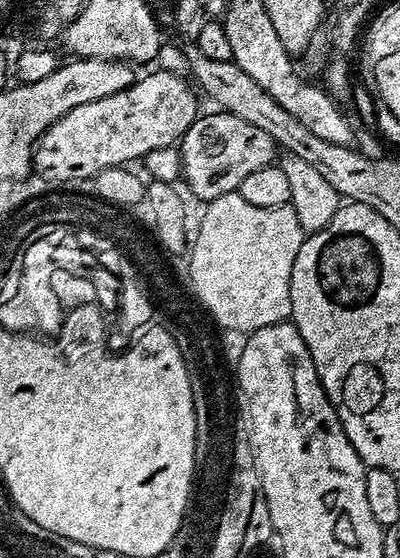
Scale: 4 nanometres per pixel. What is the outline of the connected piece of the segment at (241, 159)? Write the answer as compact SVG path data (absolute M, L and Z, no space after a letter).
M201 113L196 117L178 143L183 185L188 185L189 195L201 198L204 204L213 202L218 196L237 193L246 176L258 172L258 168L273 165L278 158L276 142L262 132L262 128L233 114L215 113Z

